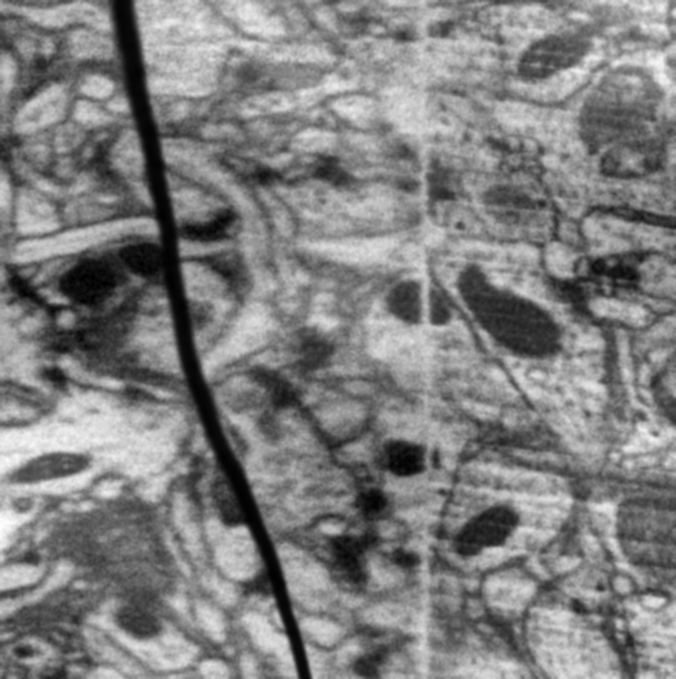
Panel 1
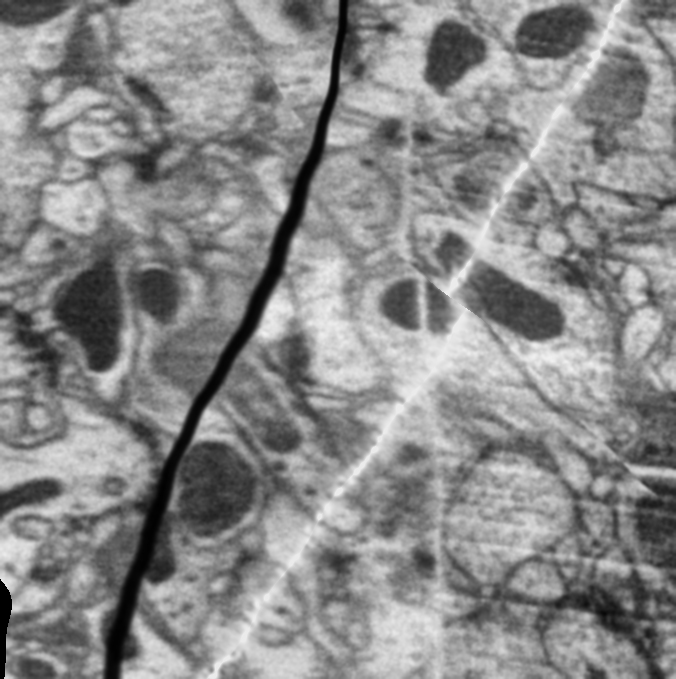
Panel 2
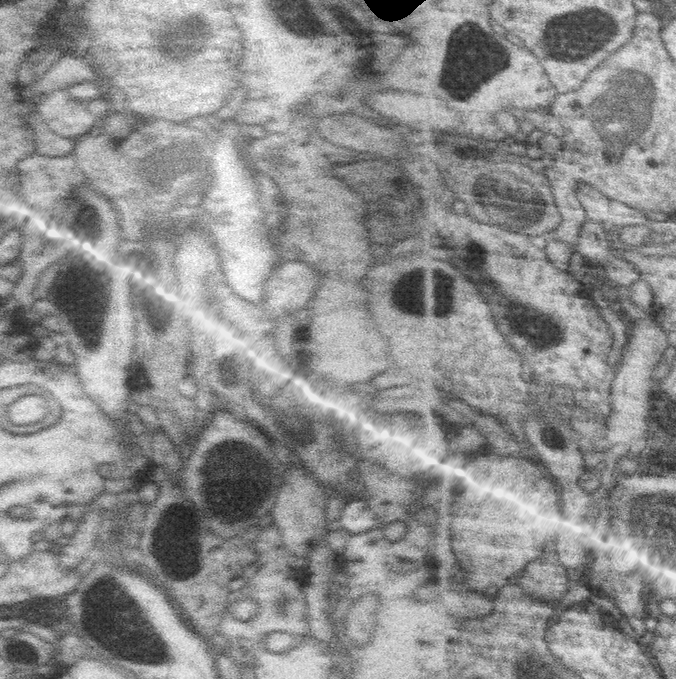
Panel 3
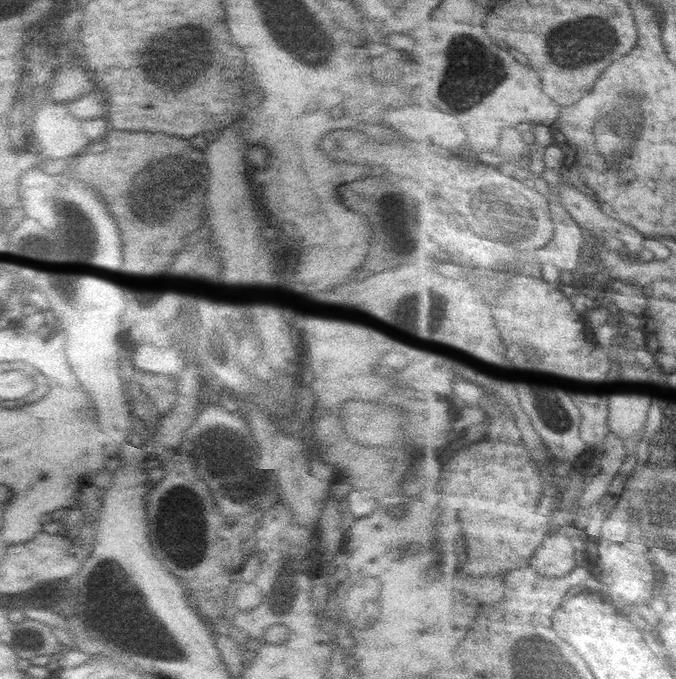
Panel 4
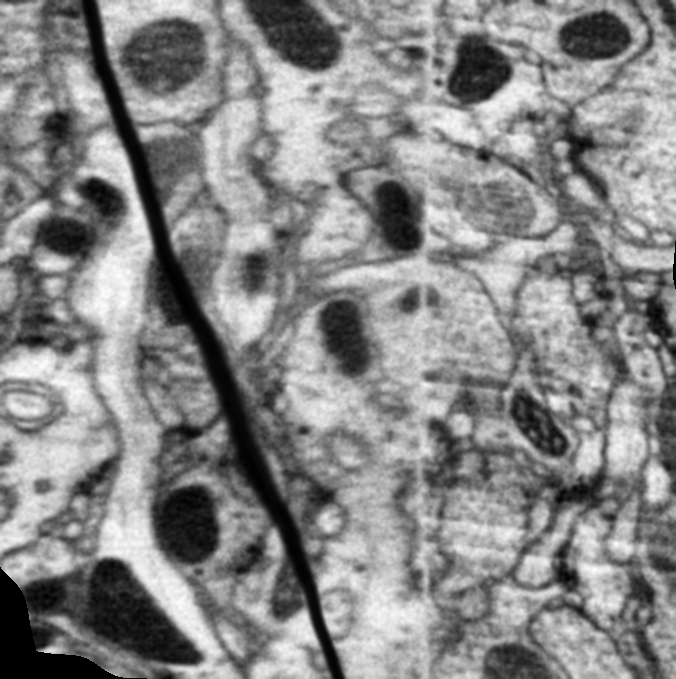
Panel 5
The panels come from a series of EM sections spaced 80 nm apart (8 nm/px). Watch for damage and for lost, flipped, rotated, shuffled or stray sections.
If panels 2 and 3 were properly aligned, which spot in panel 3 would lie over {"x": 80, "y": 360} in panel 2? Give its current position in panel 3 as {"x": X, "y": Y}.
{"x": 73, "y": 347}

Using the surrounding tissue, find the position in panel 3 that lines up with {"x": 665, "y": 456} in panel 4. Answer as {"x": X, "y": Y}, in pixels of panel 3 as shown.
{"x": 664, "y": 472}

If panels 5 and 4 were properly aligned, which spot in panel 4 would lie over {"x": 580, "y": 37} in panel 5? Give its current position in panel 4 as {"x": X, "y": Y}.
{"x": 573, "y": 41}

